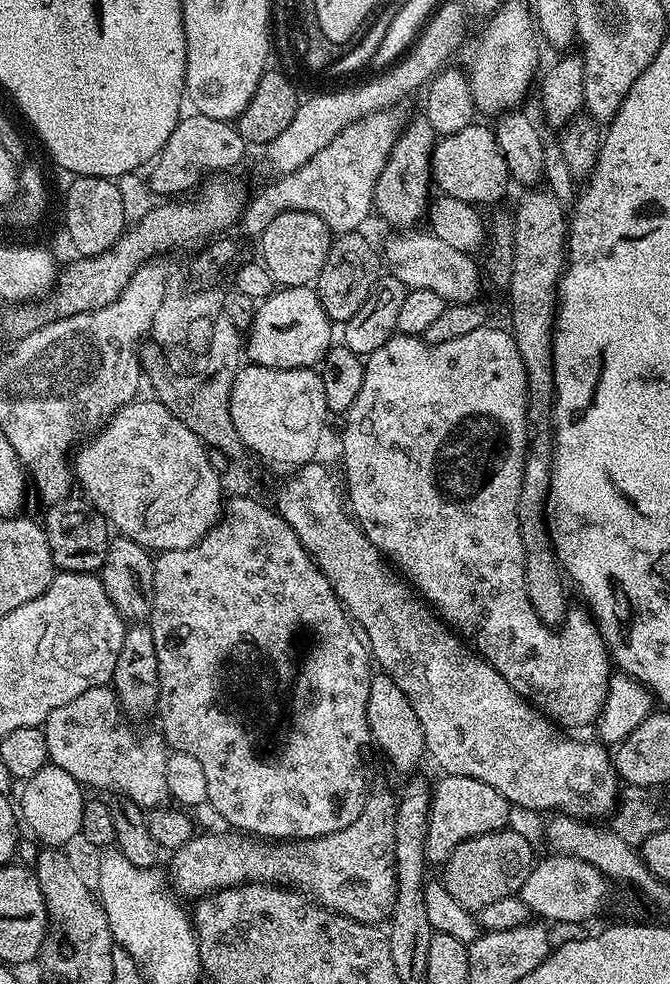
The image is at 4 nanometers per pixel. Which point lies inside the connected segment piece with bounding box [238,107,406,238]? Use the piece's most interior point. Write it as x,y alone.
338,183

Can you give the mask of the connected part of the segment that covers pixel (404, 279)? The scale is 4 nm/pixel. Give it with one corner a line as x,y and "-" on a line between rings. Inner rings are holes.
402,230
387,238
382,256
387,267
390,266
389,273
407,289
433,290
447,303
471,303
477,297
479,263
469,253
455,249
431,232
416,231
420,230

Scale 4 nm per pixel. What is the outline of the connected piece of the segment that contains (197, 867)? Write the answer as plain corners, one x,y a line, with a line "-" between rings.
386,785
371,789
362,814
341,832
319,836
313,840
295,842
265,842
260,838
245,838
232,830
216,832
213,836
193,835
186,846
175,849
172,860
172,884
177,897
199,898
223,888
237,888
240,884
275,884
304,893
322,908
337,916
348,916
363,924
379,921
379,916
391,913
396,901
396,859
394,858
394,822
398,796

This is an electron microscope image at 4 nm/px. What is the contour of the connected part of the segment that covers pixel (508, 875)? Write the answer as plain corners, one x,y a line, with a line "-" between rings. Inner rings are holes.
509,830
482,834
457,846
443,865
443,886
464,909
479,910
498,902
498,898
515,896
534,867
534,844

